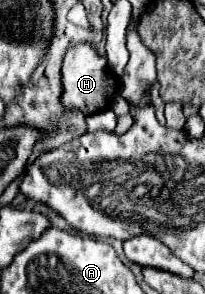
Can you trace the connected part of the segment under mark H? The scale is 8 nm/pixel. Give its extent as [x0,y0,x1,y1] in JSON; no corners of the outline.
[61,42,119,116]

